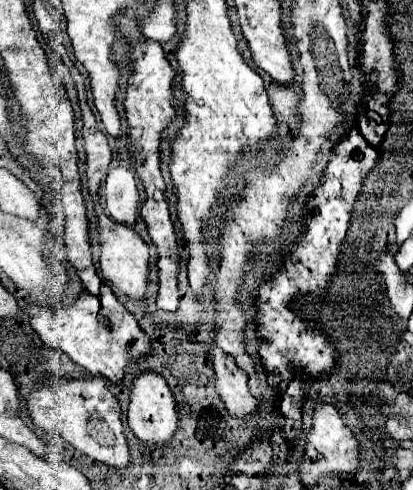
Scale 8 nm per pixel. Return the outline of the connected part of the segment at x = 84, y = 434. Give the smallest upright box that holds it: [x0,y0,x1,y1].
[27,377,131,469]

